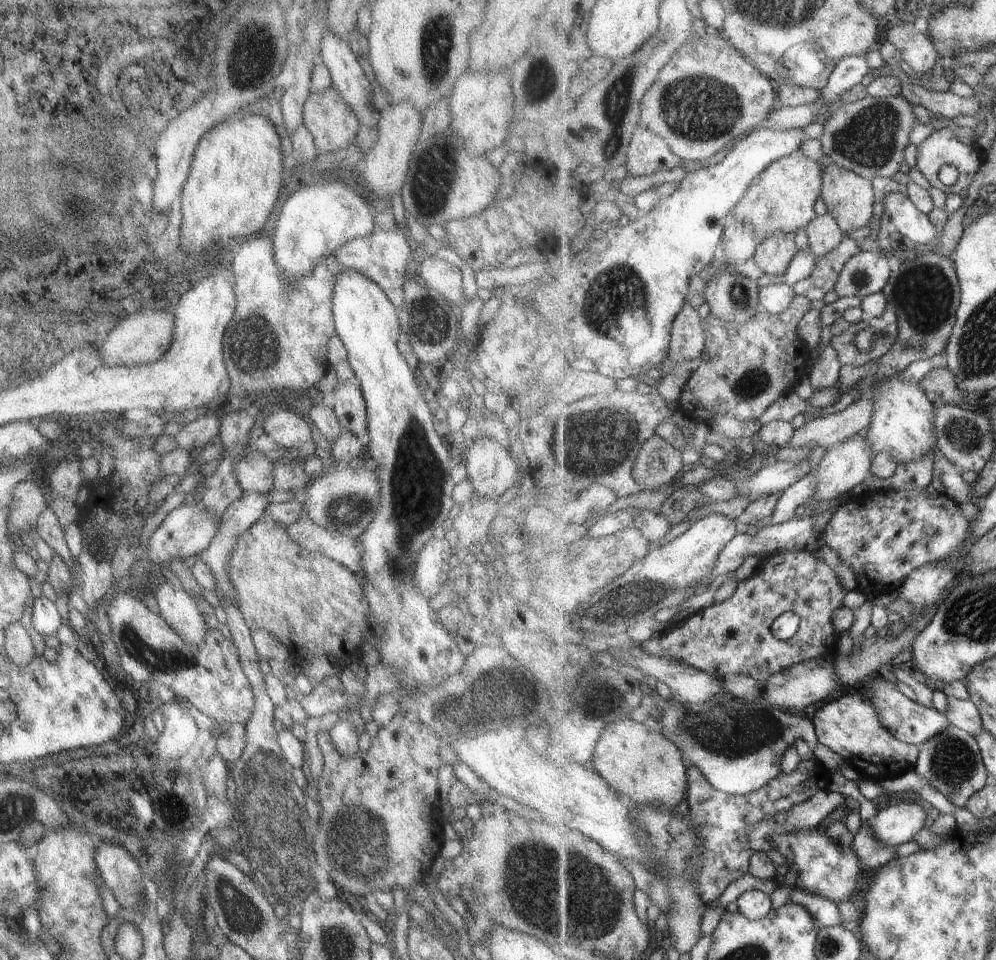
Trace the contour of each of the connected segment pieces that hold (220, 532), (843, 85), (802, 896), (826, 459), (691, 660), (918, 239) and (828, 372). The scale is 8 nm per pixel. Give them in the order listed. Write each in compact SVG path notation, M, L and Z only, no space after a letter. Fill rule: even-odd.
M243 491L243 494L235 501L232 502L221 514L218 529L209 541L209 544L201 551L196 558L199 558L207 568L209 568L212 578L214 580L214 590L219 597L222 597L229 603L234 602L234 592L231 588L232 584L229 580L228 574L228 558L232 553L234 544L238 535L240 535L247 527L250 527L264 512L267 506L266 502L267 493L256 493L255 491Z
M866 54L847 57L839 62L829 77L829 84L822 91L819 91L820 97L817 101L822 104L822 107L816 114L814 122L826 123L830 118L831 106L835 106L847 90L861 84L870 70L872 69L867 64Z
M796 887L790 900L807 908L821 929L844 924L838 904L831 899L822 898L815 893L808 893Z
M864 434L849 437L849 440L844 441L842 445L839 444L838 446L828 448L824 457L820 460L817 470L815 470L817 481L816 493L809 500L806 500L797 507L796 516L799 518L811 516L821 510L831 500L835 500L835 498L851 492L856 486L863 483L872 475L871 460L874 456ZM817 500L820 501L821 508L814 510L813 504Z
M787 551L769 555L762 559L762 564L761 570L749 580L738 584L737 592L729 600L700 610L681 624L669 625L659 636L643 642L643 648L655 656L687 663L720 680L727 676L747 675L762 684L774 674L793 665L831 655L839 637L832 626L832 616L843 606L845 594L848 592L839 574L825 560L817 558L816 553L809 551ZM788 610L801 617L801 628L793 638L779 640L773 636L772 624Z
M896 191L886 194L882 202L892 229L914 245L927 244L939 236L931 217L921 212L909 196Z
M832 343L825 345L819 362L816 362L813 370L808 371L807 374L813 390L832 389L839 384L839 372L843 368L842 365L838 352Z

